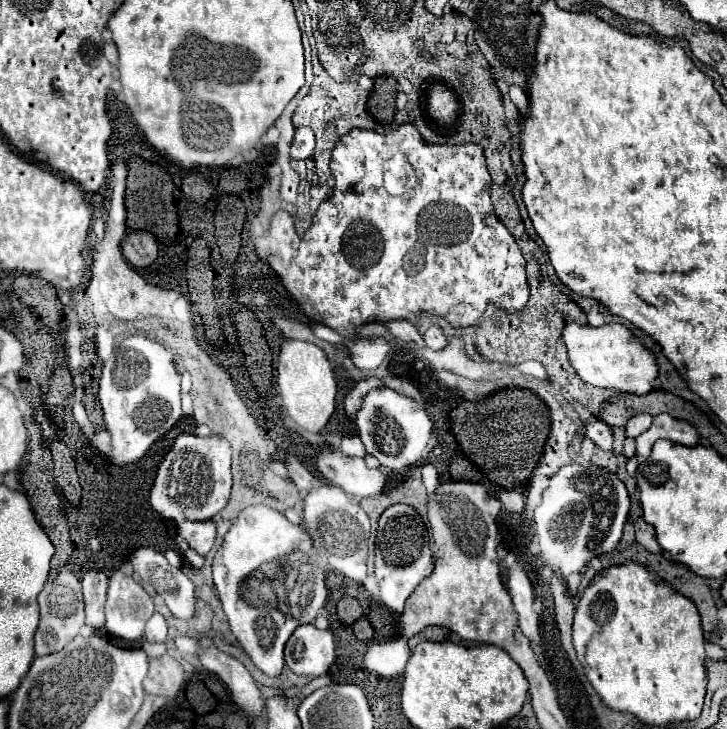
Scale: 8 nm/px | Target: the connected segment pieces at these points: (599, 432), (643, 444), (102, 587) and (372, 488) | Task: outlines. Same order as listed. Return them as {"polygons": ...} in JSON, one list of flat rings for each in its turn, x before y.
{"polygons":[[[602,420,588,422,588,424,586,424,586,436,588,436,596,446,600,446,602,450,610,450,610,446,612,446,610,426,608,426,608,424,602,424]],[[658,414,658,416,654,416,652,426,636,438,636,456,648,458,652,444,660,438,668,438,668,440,684,444,684,446,698,444,698,434,694,430,694,426,690,426,686,420,678,420,670,414]],[[88,570,82,578,84,604,86,604,86,624,94,630,104,626,104,600,108,588,108,576,100,570]],[[322,448,316,454,316,468,326,480,358,498,380,494,386,482,386,476,368,468,362,458,350,458,332,448]]]}

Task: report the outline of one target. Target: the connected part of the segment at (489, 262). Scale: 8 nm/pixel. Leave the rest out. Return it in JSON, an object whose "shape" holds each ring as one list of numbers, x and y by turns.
{"shape":[[402,124,398,130,390,132,390,134,378,134,372,130,360,130,360,128,352,128,350,132,346,132,346,136,342,136,342,140,338,140,338,144,332,150,332,158,330,158,330,170,334,176,334,188,332,188,332,196,326,198,313,217,310,228,304,232,304,236,296,234,294,228,294,258,284,258,286,252,292,254,292,226,294,220,286,210,278,210,272,220,270,226,264,236,258,240,258,255,262,260,266,260,272,270,278,274,282,286,290,292,290,296,294,300,298,300,298,308,312,320,318,324,324,324,328,328,332,328,334,332,338,332,340,336,352,336,360,330,360,326,368,324,368,322,388,322,388,320,400,320,400,318,412,318,416,312,424,310,424,312,432,312,432,314,440,314,444,318,448,318,448,322,452,326,472,326,484,312,486,304,496,304,496,306,504,306,510,312,520,310,526,302,528,302,528,282,526,282,526,272,524,272,524,256,518,248,518,244,514,242,512,234,504,228,504,224,498,222,498,218,494,216,494,206,490,200,490,188,492,188,492,178,490,172,486,168,484,162,484,150,480,144,476,142,464,142,464,144,428,144,422,140,418,128,412,128,412,124]]}

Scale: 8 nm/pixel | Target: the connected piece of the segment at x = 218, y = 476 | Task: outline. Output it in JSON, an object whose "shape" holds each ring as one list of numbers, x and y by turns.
{"shape":[[180,434,156,470,154,486,150,492,152,508,164,518,174,520,178,524,184,520,214,518,230,498,232,488,230,456,232,448,224,436,214,434,204,438,194,434]]}

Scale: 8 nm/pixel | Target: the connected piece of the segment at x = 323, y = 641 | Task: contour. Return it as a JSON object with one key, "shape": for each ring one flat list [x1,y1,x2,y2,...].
{"shape":[[304,624,294,630,286,642,286,664,298,676,322,676,334,662,334,638,330,630,318,630]]}

